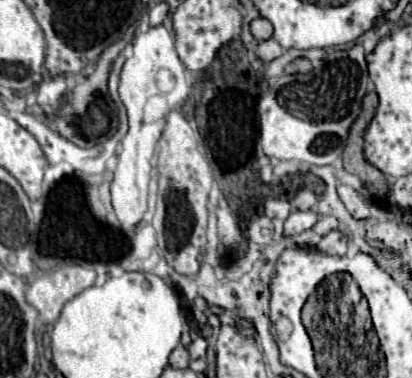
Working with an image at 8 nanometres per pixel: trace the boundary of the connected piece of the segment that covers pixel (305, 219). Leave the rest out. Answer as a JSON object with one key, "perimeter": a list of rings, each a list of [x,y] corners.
{"perimeter":[[[294,210],[288,220],[284,222],[284,236],[294,236],[294,234],[300,234],[308,228],[314,226],[314,222],[318,220],[318,216],[308,210],[308,212],[300,212],[300,210]]]}

